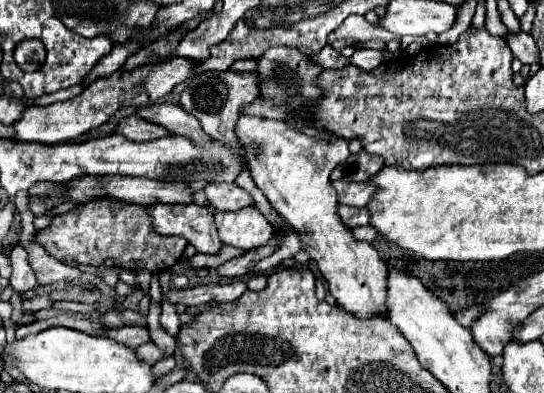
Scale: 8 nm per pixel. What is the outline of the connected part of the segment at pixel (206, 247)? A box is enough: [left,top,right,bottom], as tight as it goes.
[148,204,222,254]

